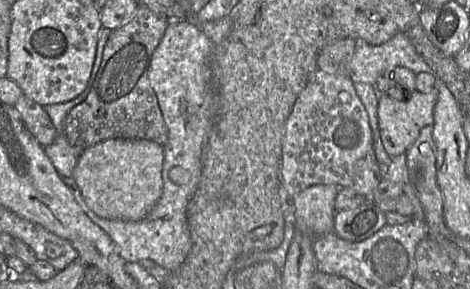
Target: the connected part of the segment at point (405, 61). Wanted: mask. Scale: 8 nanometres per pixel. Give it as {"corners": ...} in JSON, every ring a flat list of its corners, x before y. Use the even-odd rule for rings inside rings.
{"corners":[[403,32,380,45,371,45,363,39,356,39,349,77,353,83,374,85,385,72,399,66,408,68,415,74,433,73]]}

